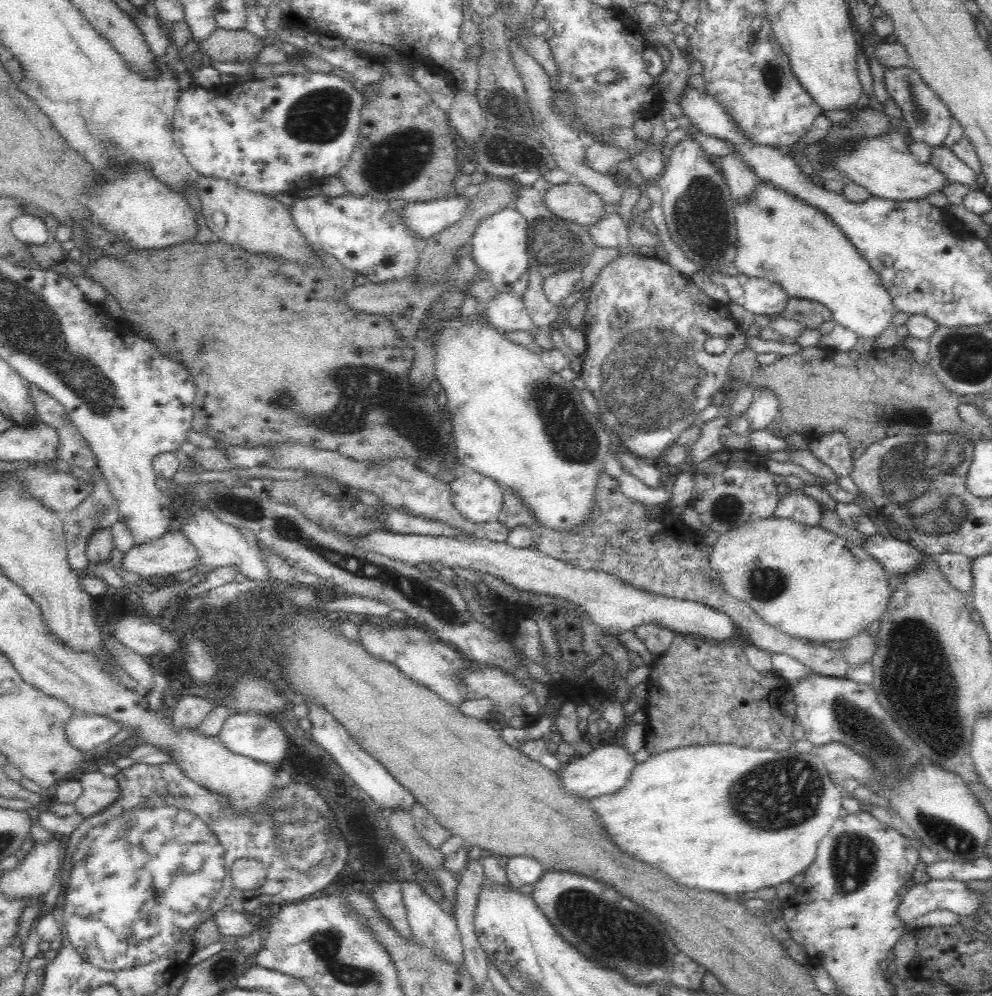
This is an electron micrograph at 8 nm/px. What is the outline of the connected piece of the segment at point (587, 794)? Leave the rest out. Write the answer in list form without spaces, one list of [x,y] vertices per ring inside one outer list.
[[[598,743],[588,754],[576,755],[568,763],[562,764],[556,773],[562,790],[589,800],[620,790],[635,766],[632,754],[626,752],[623,746]]]

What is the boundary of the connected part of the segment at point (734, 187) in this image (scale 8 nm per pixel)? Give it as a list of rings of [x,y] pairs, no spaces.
[[[729,154],[718,158],[718,169],[729,186],[733,201],[747,199],[758,183],[757,175],[738,156]]]

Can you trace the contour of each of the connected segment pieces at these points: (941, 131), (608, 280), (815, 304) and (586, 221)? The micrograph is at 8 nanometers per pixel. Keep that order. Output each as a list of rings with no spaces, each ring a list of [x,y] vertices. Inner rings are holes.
[[[908,66],[898,68],[886,68],[884,70],[886,90],[890,98],[894,98],[895,104],[903,115],[903,126],[909,140],[924,142],[930,147],[943,147],[944,140],[950,132],[952,114],[942,103],[934,91],[927,86],[922,77]]]
[[[648,252],[628,253],[618,255],[606,264],[593,281],[589,288],[590,296],[589,303],[586,307],[584,315],[583,327],[586,333],[586,352],[582,356],[582,366],[580,376],[584,379],[586,387],[581,390],[580,397],[584,407],[598,418],[610,433],[618,434],[621,442],[628,448],[628,452],[645,459],[649,462],[655,462],[670,445],[676,442],[677,438],[686,430],[699,422],[698,413],[707,406],[712,405],[712,394],[718,390],[722,390],[726,380],[729,378],[728,370],[731,366],[731,361],[737,352],[742,348],[750,348],[756,354],[772,352],[776,355],[776,359],[781,356],[796,354],[802,347],[797,343],[788,344],[782,341],[765,340],[756,335],[748,335],[744,331],[744,326],[740,327],[738,321],[732,317],[732,313],[728,309],[728,304],[722,301],[710,298],[698,285],[692,282],[691,277],[682,274],[676,267],[666,263],[656,255]],[[712,336],[720,336],[726,342],[726,349],[721,354],[709,354],[704,350],[704,342]]]
[[[789,297],[786,302],[786,308],[778,314],[770,315],[770,317],[784,317],[792,319],[805,328],[818,328],[823,322],[832,321],[832,312],[827,306],[818,301],[811,301],[803,298]]]
[[[556,184],[545,190],[543,203],[558,218],[584,227],[597,223],[609,210],[596,192],[583,184]]]

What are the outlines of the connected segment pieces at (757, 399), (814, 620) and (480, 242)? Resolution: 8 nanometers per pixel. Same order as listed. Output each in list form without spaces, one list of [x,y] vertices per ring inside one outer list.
[[[754,388],[752,393],[753,399],[745,415],[749,430],[766,429],[778,412],[777,396],[764,388]]]
[[[774,516],[762,519],[750,519],[741,525],[736,525],[728,529],[725,533],[720,533],[716,543],[711,546],[709,563],[712,568],[717,570],[717,574],[719,575],[723,588],[727,590],[727,594],[744,602],[752,611],[756,612],[766,624],[778,627],[790,637],[797,637],[813,642],[846,641],[848,638],[858,636],[862,631],[866,631],[874,620],[878,620],[878,618],[882,616],[882,612],[886,610],[886,606],[888,606],[889,600],[891,599],[892,589],[890,588],[888,575],[884,570],[883,564],[870,556],[861,545],[848,541],[822,528],[819,524],[810,526],[792,519]]]
[[[514,206],[482,219],[471,239],[471,253],[476,265],[484,270],[497,292],[511,292],[513,282],[528,272],[529,241],[526,219]]]

